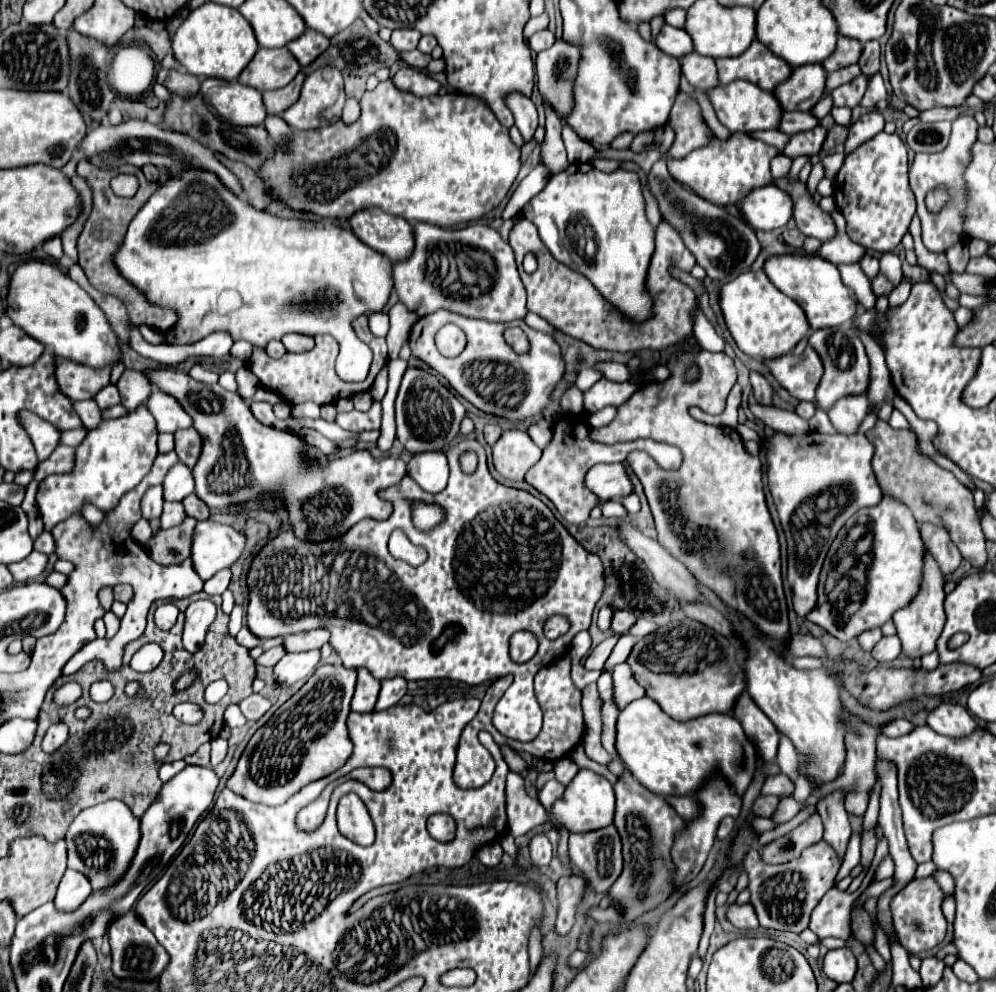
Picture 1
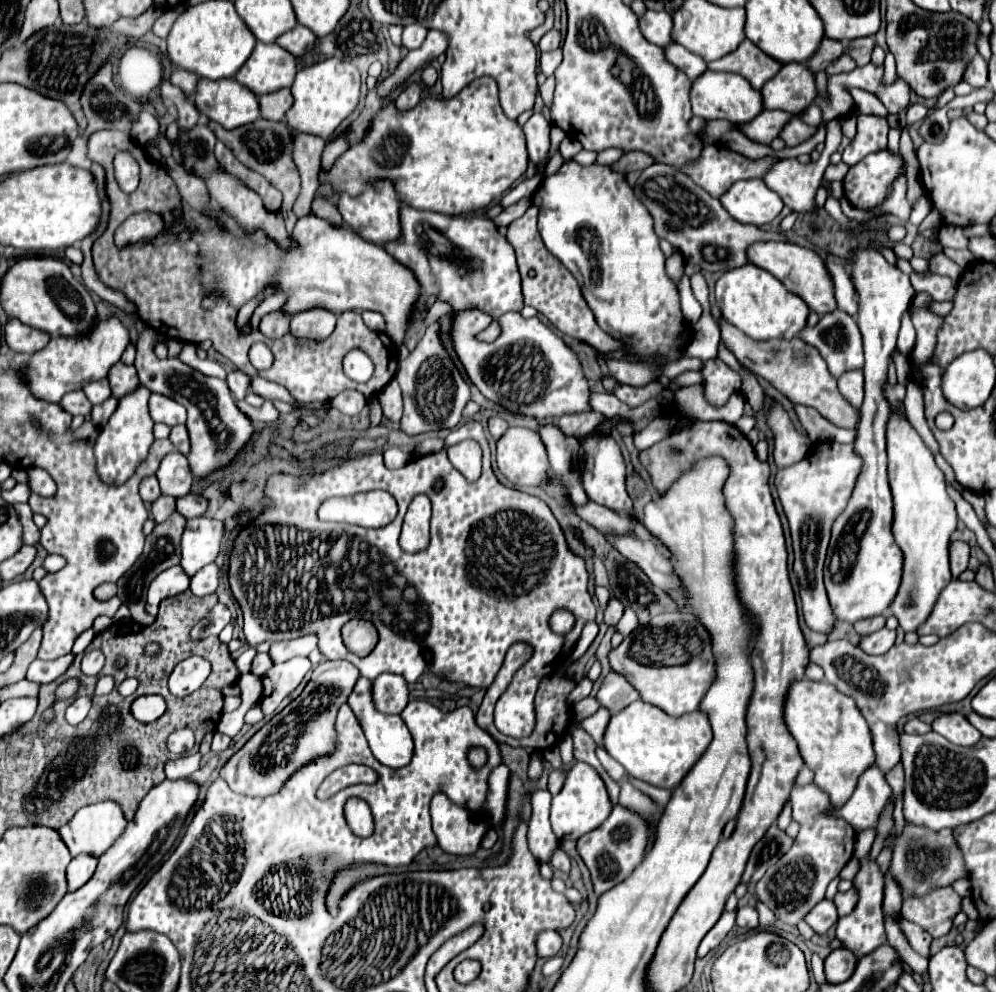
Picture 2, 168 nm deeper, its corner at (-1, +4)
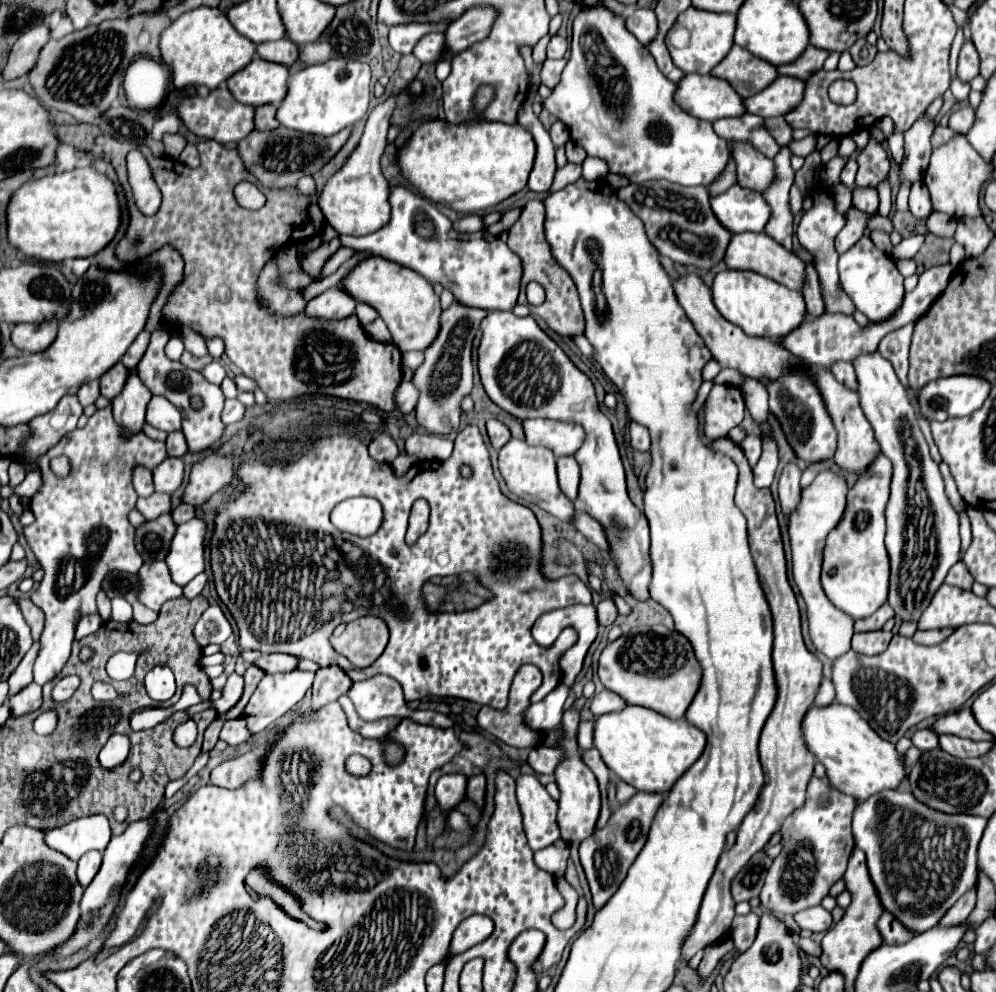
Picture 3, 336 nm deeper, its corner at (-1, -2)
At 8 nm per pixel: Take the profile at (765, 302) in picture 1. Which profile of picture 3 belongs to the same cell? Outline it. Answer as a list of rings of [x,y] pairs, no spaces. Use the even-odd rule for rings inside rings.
[[[722,270],[712,282],[712,300],[718,312],[732,324],[740,326],[748,336],[782,338],[798,328],[806,314],[806,304],[800,290],[790,290],[762,274],[748,270]]]

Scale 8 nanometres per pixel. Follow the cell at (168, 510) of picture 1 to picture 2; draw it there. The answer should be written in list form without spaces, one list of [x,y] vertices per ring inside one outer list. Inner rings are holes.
[[[160,496],[154,504],[152,504],[152,514],[156,524],[164,522],[166,518],[170,518],[170,514],[176,510],[176,498],[172,496]]]

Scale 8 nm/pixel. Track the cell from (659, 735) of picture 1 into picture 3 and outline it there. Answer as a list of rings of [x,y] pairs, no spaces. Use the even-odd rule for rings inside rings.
[[[628,706],[596,718],[594,746],[598,748],[604,764],[624,782],[644,792],[670,792],[672,784],[700,758],[706,736],[692,726],[686,718],[670,720],[644,706]]]

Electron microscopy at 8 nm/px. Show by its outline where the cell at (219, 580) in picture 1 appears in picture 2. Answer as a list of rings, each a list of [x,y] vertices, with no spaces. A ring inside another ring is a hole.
[[[212,562],[212,564],[204,566],[202,570],[198,570],[198,574],[192,576],[190,590],[194,596],[208,596],[208,594],[216,592],[218,582],[220,582],[220,568]]]

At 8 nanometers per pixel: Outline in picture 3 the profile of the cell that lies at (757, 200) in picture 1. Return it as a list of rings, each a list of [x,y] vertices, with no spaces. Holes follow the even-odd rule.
[[[730,186],[726,192],[710,198],[712,212],[718,222],[730,232],[762,232],[770,220],[770,208],[760,192]]]

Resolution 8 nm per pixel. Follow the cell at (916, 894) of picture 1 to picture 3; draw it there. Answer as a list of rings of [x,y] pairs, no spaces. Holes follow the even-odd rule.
[[[972,888],[970,892],[966,892],[966,896],[962,896],[962,898],[948,910],[948,914],[940,920],[940,924],[952,926],[952,924],[964,922],[964,920],[970,916],[970,912],[974,910],[974,906],[976,906],[976,888]]]

